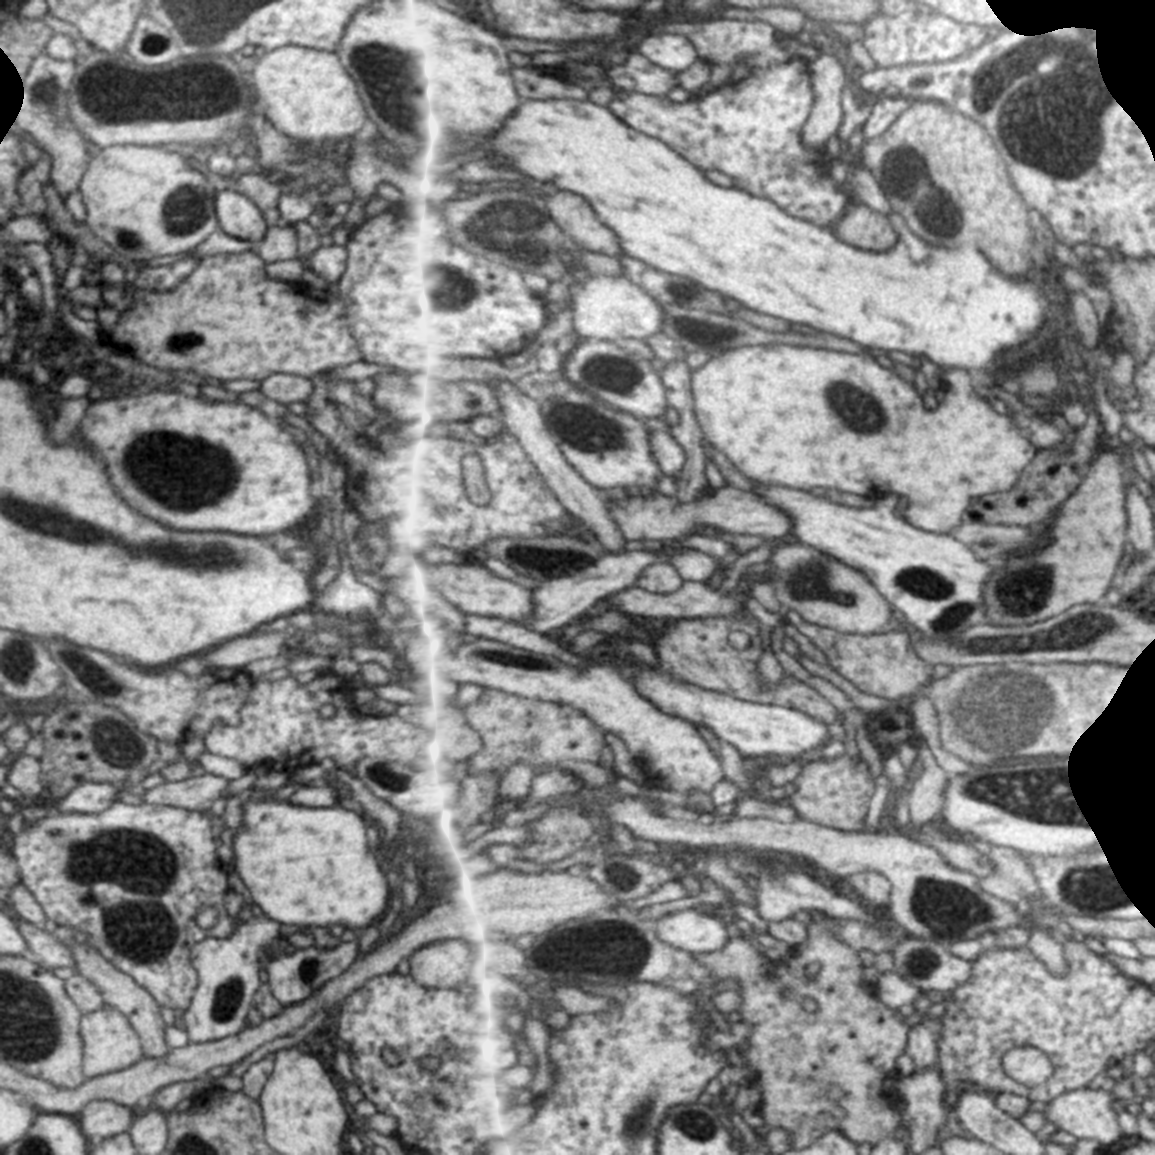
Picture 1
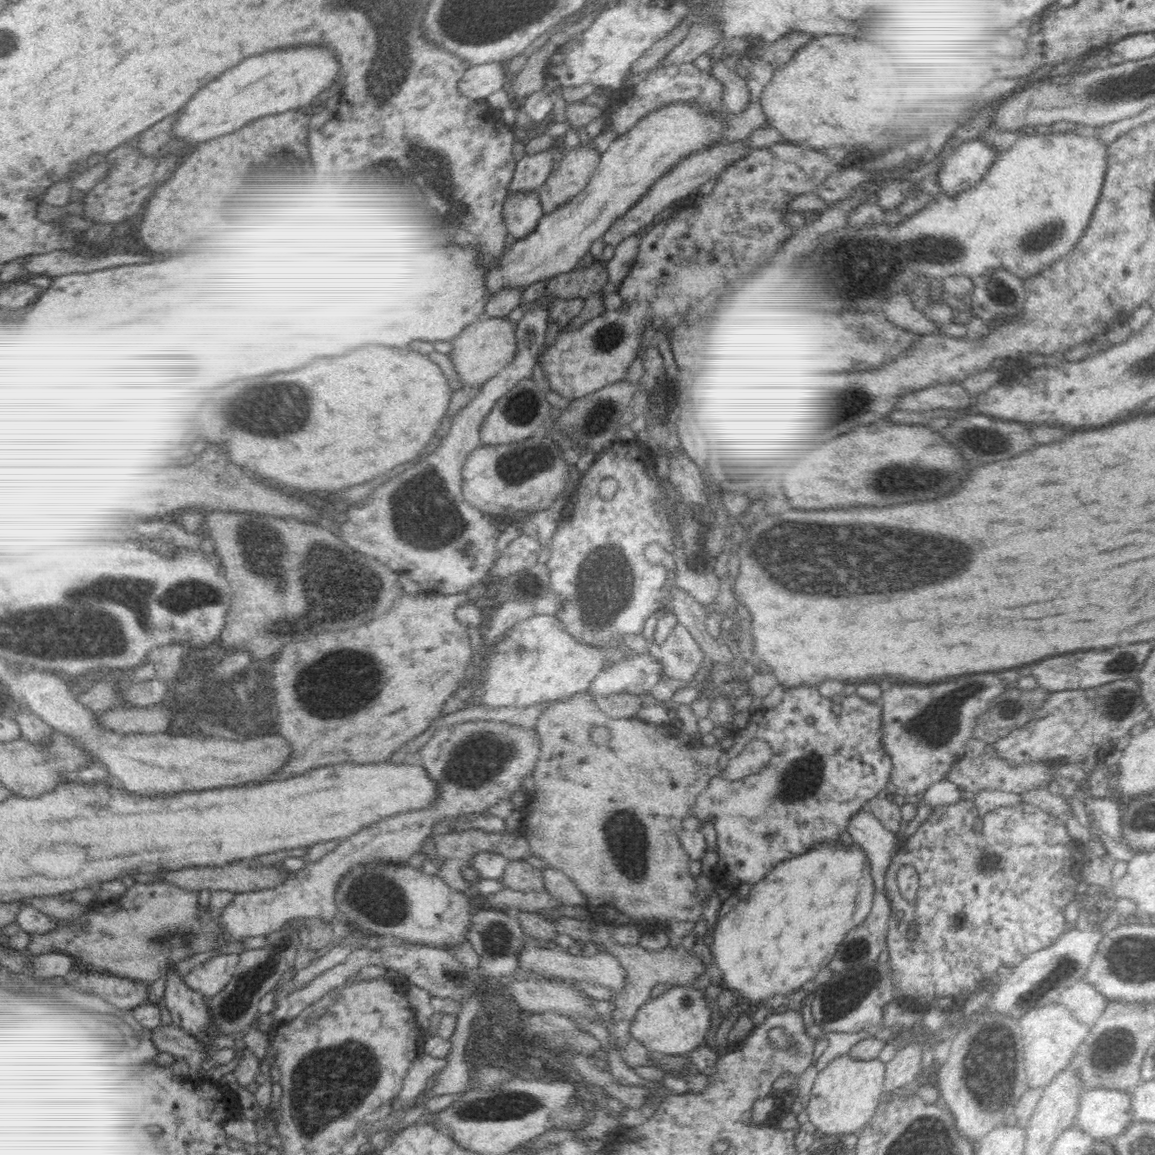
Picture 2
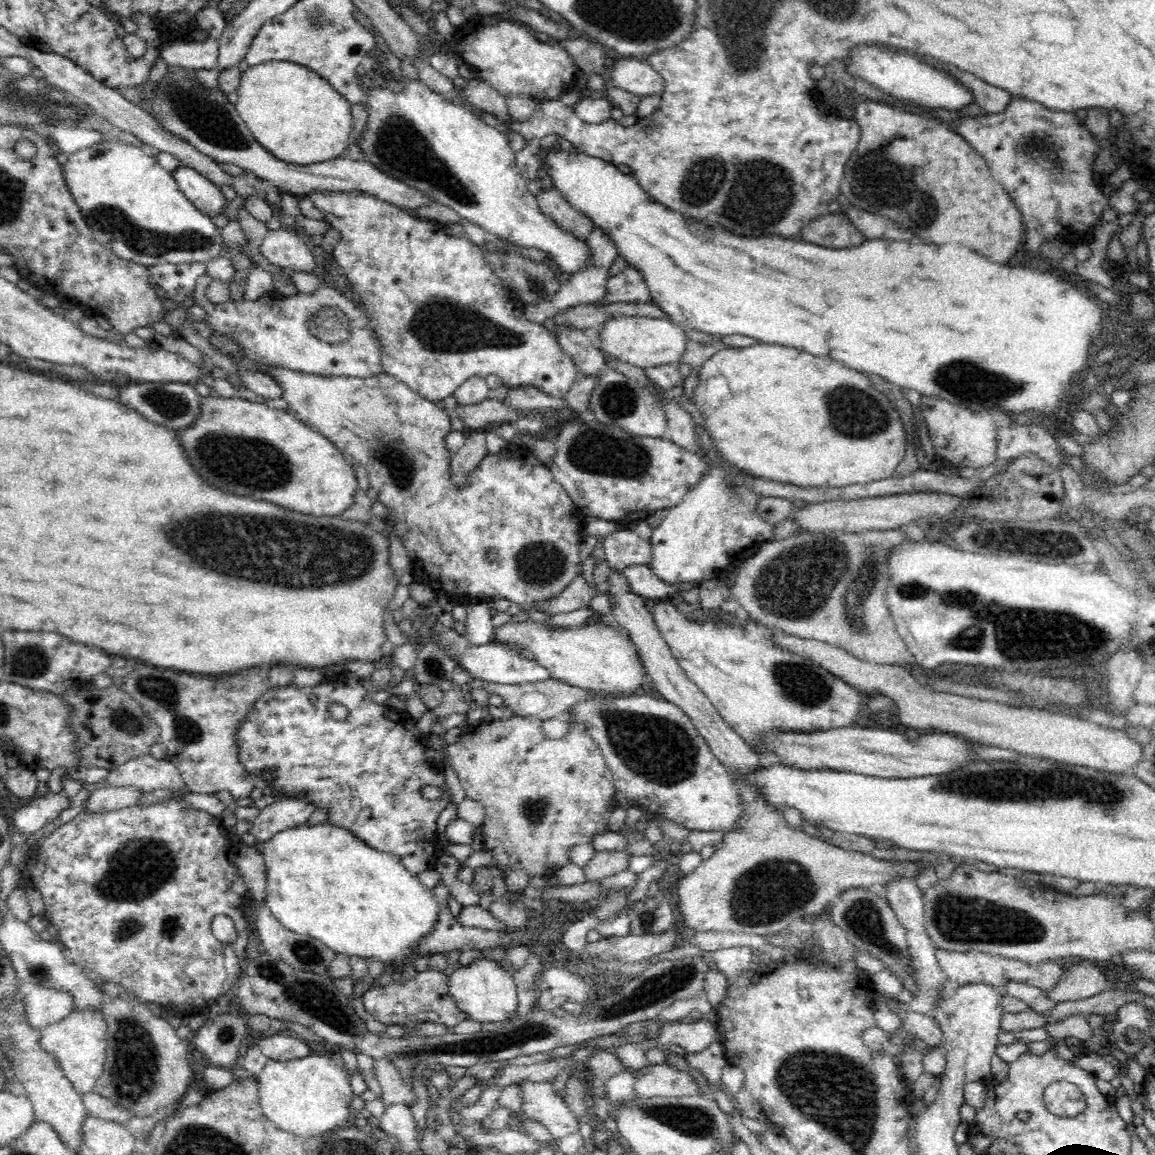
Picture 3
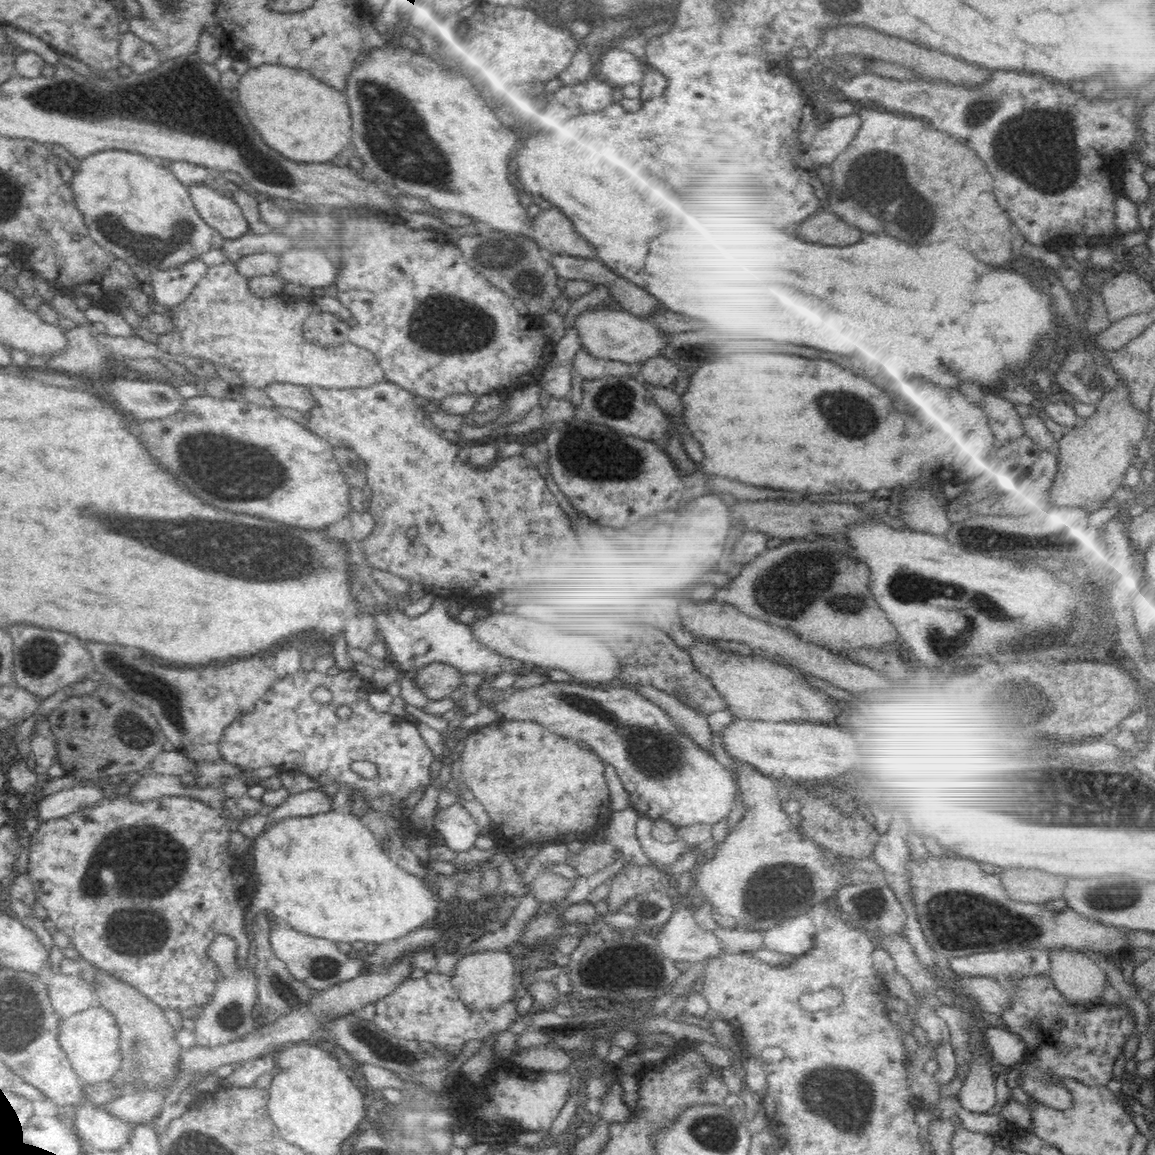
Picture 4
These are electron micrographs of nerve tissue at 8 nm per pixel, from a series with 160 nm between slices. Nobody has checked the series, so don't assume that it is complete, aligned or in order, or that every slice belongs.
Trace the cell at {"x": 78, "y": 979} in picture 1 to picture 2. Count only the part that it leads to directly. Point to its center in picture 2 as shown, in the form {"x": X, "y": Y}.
{"x": 1082, "y": 1000}

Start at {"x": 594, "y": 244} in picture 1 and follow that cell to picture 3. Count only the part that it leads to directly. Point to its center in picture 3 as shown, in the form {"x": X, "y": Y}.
{"x": 554, "y": 204}

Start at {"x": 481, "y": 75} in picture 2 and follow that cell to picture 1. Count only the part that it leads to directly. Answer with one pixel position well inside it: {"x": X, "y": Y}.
{"x": 674, "y": 52}

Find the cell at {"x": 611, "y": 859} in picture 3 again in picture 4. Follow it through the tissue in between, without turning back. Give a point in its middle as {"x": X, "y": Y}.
{"x": 593, "y": 859}

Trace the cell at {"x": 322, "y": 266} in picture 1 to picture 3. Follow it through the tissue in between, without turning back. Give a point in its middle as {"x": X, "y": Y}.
{"x": 281, "y": 247}

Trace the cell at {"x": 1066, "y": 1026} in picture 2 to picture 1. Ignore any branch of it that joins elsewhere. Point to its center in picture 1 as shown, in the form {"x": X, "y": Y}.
{"x": 111, "y": 1042}

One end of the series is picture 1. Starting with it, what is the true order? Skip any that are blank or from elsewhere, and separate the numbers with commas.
1, 4, 3, 2

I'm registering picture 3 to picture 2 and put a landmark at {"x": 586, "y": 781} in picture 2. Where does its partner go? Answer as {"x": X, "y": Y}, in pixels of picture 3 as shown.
{"x": 567, "y": 775}

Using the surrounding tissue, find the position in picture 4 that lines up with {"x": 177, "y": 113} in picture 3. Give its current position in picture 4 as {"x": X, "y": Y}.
{"x": 183, "y": 118}

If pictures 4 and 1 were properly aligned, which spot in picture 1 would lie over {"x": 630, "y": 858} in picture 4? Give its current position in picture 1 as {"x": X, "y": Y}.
{"x": 619, "y": 836}

